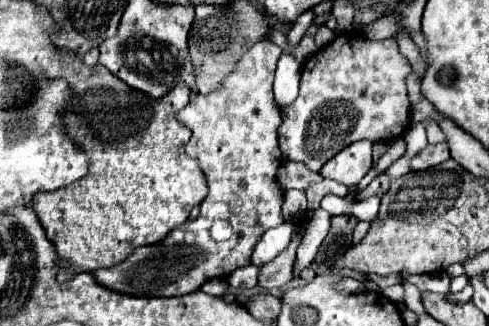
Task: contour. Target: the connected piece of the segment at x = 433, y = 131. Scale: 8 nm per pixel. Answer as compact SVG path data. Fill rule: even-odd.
M426 119L428 121L428 143L438 143L438 141L446 141L446 135L442 133L442 129L432 121L432 119Z

